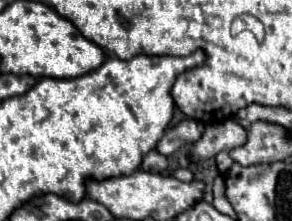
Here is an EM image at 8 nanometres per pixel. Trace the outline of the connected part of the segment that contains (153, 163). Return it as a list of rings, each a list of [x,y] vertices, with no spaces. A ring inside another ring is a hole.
[[[153,149],[153,151],[149,151],[149,153],[145,155],[145,159],[143,159],[143,163],[141,163],[141,169],[143,169],[143,171],[149,171],[149,173],[161,173],[161,171],[167,169],[167,157],[161,155],[161,153],[157,153],[157,151]]]

